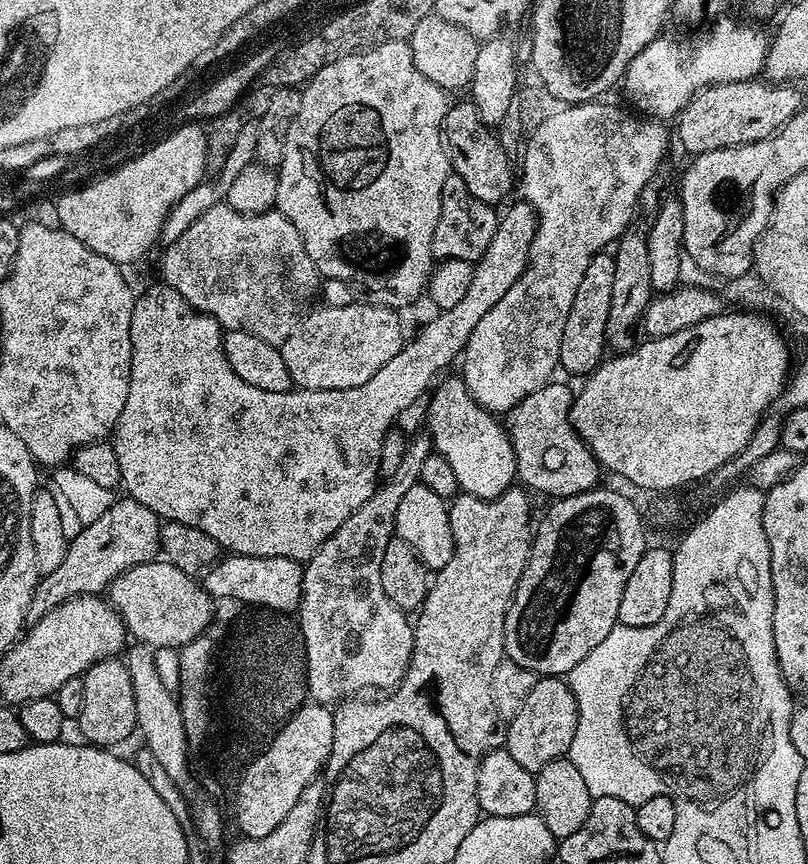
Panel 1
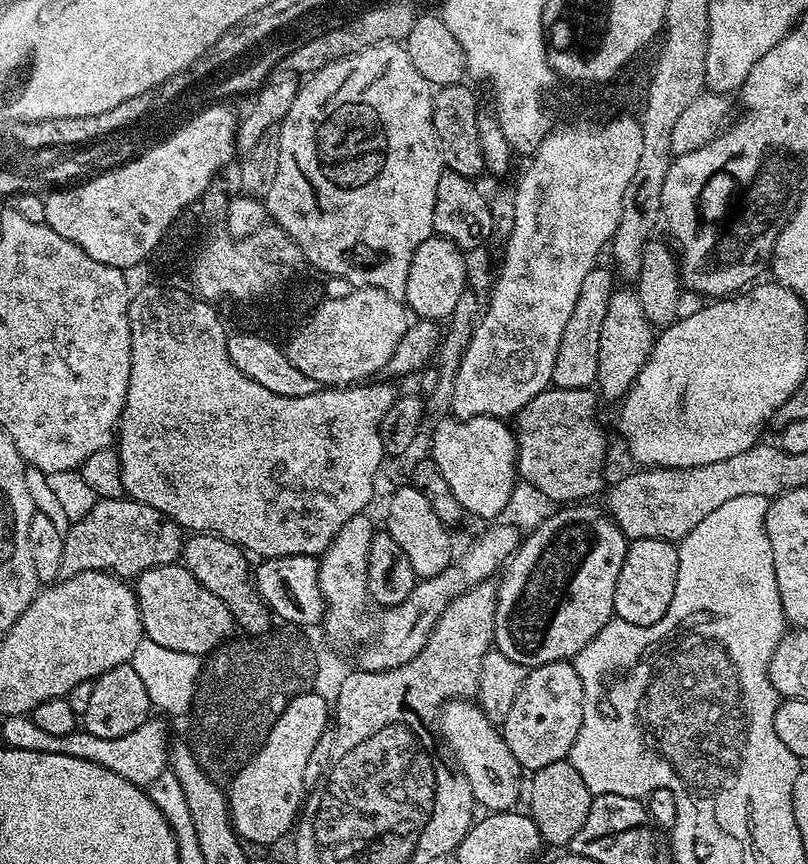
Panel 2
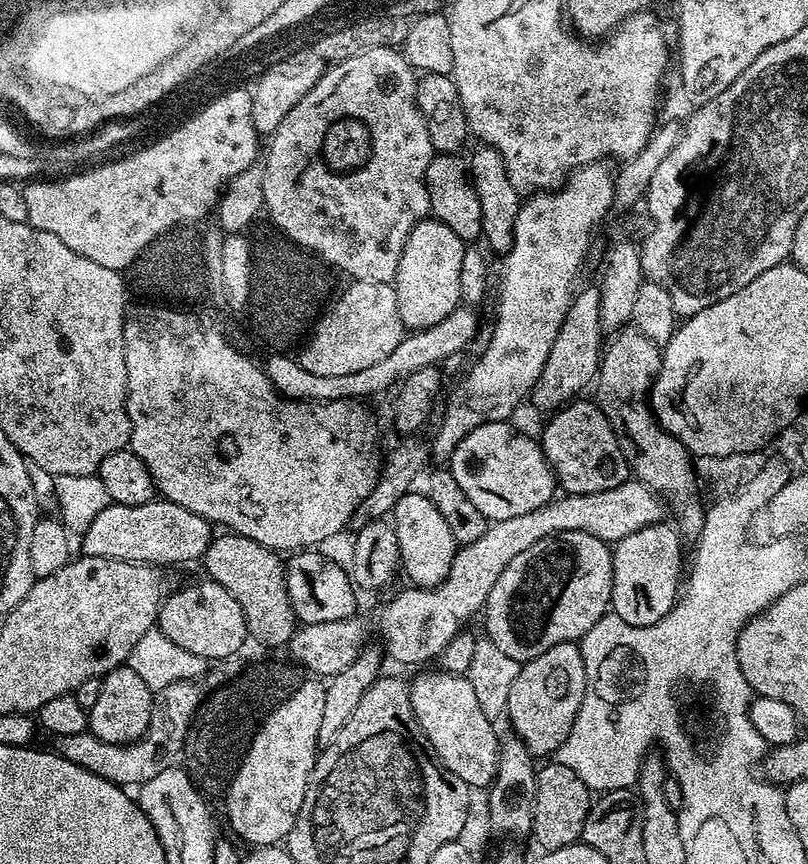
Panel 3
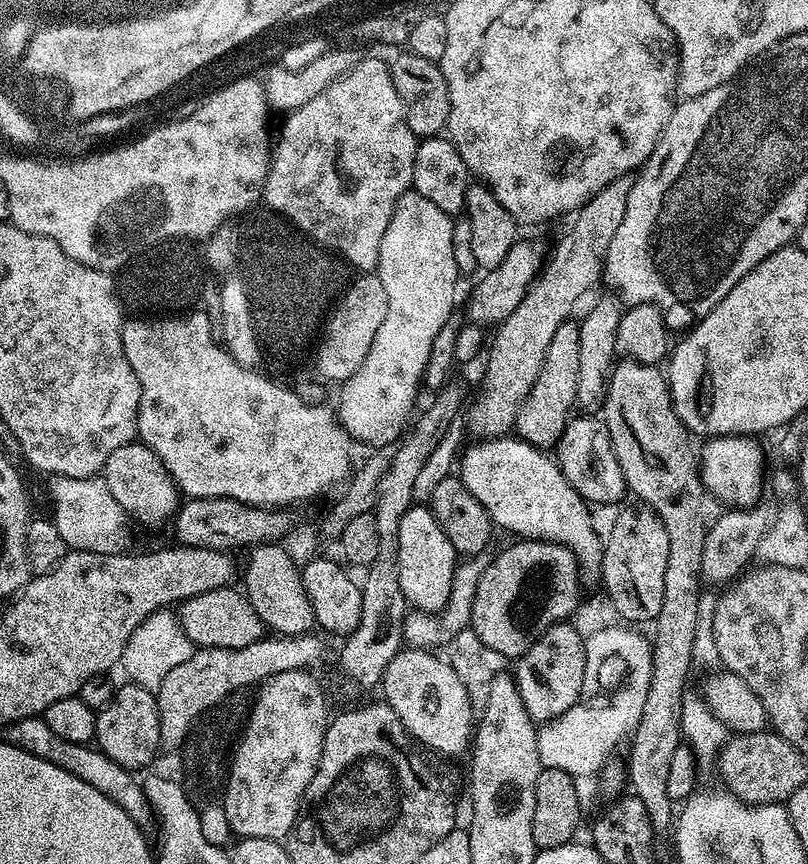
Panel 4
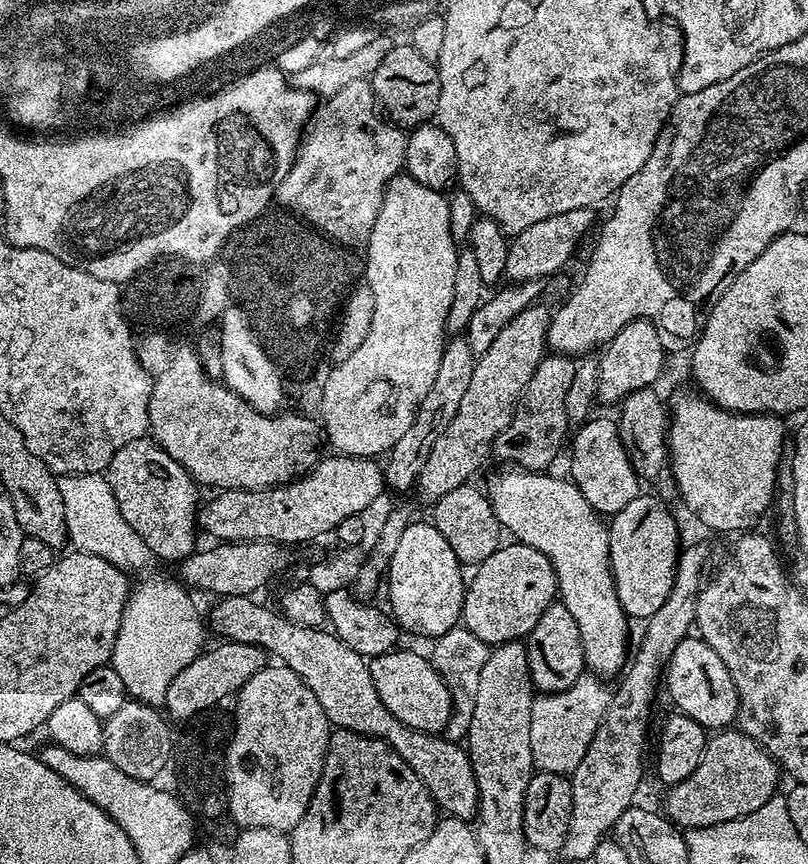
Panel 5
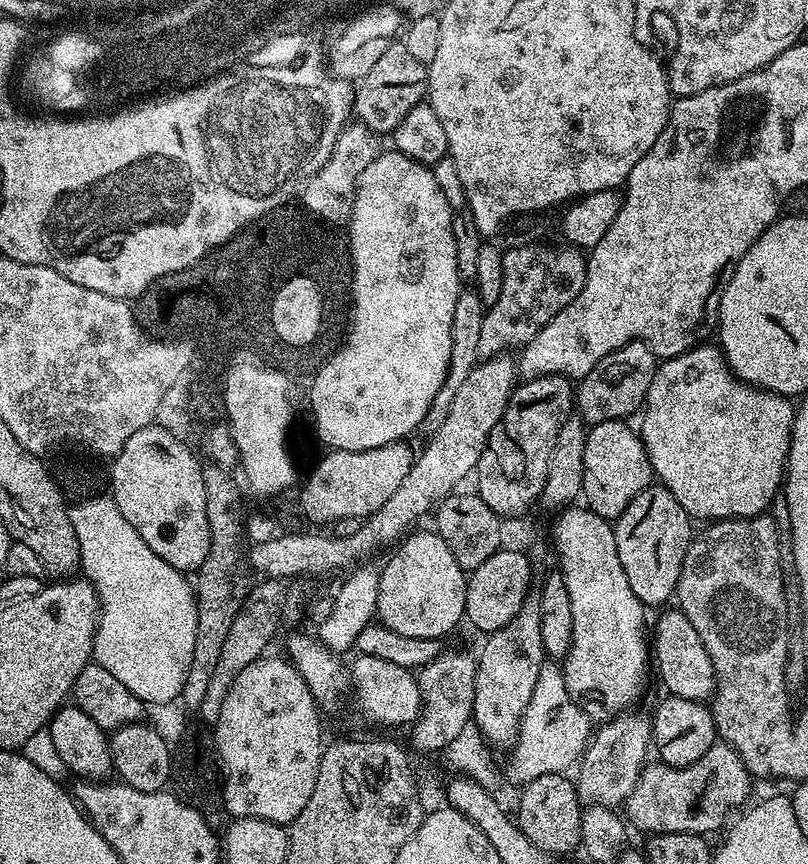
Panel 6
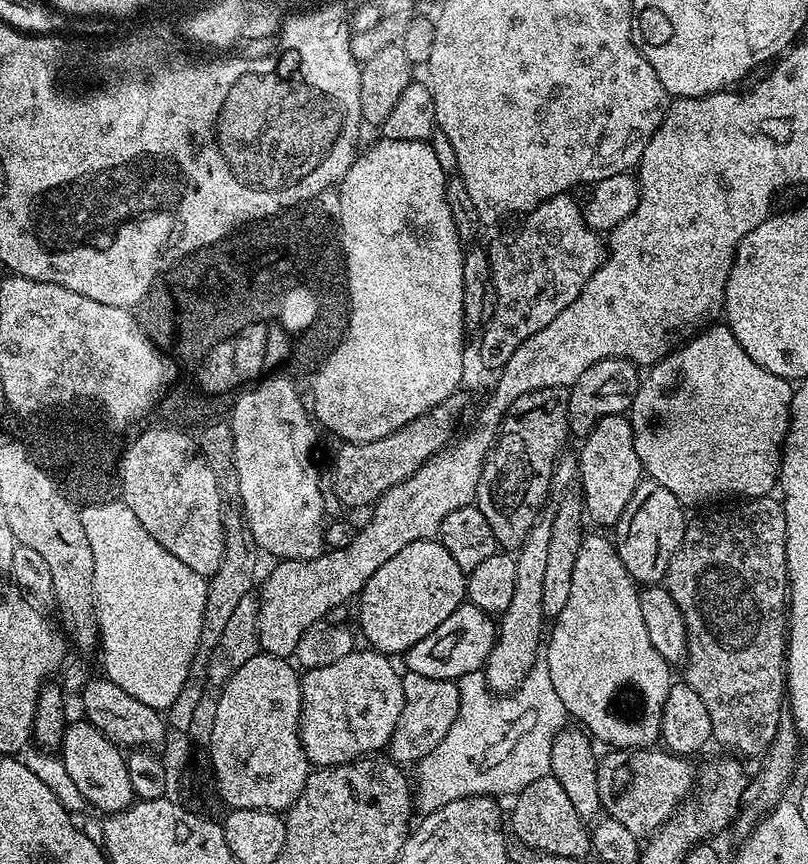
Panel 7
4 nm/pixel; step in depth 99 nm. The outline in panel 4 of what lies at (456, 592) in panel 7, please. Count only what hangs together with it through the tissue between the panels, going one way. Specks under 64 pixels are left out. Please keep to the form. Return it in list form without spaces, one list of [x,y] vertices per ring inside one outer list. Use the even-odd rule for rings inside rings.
[[[431,507],[408,508],[402,518],[402,526],[398,526],[398,582],[402,586],[402,594],[409,605],[422,612],[440,613],[450,598],[451,582],[457,567],[458,553],[454,550],[454,546],[450,546],[450,538],[446,538],[442,526],[438,526]]]

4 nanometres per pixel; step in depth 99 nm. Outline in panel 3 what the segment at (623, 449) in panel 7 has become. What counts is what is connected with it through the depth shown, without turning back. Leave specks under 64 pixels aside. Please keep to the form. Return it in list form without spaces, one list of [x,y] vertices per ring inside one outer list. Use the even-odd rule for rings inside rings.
[[[577,398],[553,411],[544,428],[544,437],[538,443],[544,449],[544,458],[552,467],[556,483],[565,493],[574,495],[594,494],[610,490],[630,479],[628,463],[624,461],[618,438],[600,405],[591,399]]]

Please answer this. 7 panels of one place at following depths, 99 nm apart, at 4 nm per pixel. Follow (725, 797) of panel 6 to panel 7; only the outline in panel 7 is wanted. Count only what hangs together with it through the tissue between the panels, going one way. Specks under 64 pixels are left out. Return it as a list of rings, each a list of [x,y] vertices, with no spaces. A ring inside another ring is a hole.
[[[617,748],[599,757],[596,761],[598,774],[598,798],[601,809],[611,818],[626,826],[628,830],[639,838],[653,836],[666,821],[676,815],[678,809],[685,803],[688,791],[694,788],[694,768],[692,760],[673,755],[668,750],[649,750],[647,748]]]

